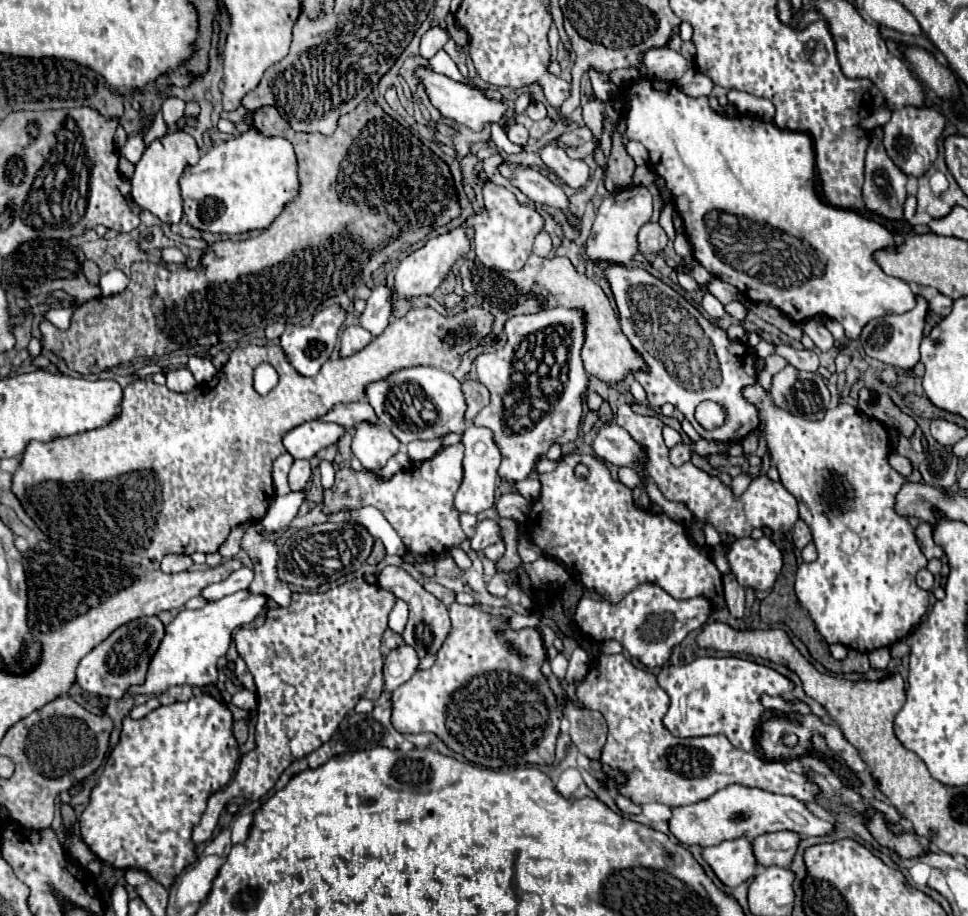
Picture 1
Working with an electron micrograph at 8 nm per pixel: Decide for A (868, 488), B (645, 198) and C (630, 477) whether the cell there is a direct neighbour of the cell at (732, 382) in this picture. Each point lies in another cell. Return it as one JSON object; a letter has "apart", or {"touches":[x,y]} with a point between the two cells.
{"A":{"touches":[751,402]},"B":{"touches":[613,263]},"C":"apart"}

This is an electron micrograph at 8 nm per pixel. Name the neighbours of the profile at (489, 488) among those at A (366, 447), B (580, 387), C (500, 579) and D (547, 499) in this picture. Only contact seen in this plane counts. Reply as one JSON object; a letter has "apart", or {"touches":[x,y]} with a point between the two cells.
{"A":"apart","B":{"touches":[497,445]},"C":"apart","D":"apart"}

